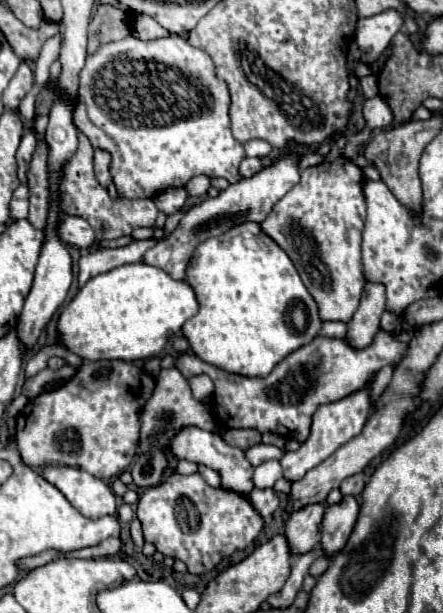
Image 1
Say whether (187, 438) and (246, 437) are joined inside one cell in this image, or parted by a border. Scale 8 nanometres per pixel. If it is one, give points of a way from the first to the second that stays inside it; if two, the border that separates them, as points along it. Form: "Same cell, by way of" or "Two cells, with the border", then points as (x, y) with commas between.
Two cells, with the border (220, 431), (221, 436), (224, 438), (224, 441), (228, 443), (228, 445), (233, 445), (234, 447), (239, 447), (240, 449), (244, 450)

